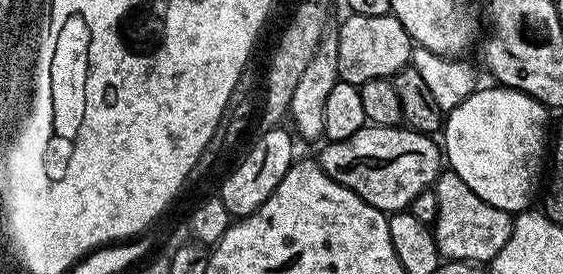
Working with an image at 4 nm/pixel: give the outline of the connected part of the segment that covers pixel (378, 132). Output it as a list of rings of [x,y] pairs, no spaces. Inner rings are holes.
[[[371,123],[358,130],[353,137],[337,143],[328,142],[326,146],[317,156],[319,168],[333,181],[345,185],[367,204],[384,213],[406,210],[414,197],[434,184],[443,169],[443,151],[440,144],[430,135],[401,125],[389,127]]]

